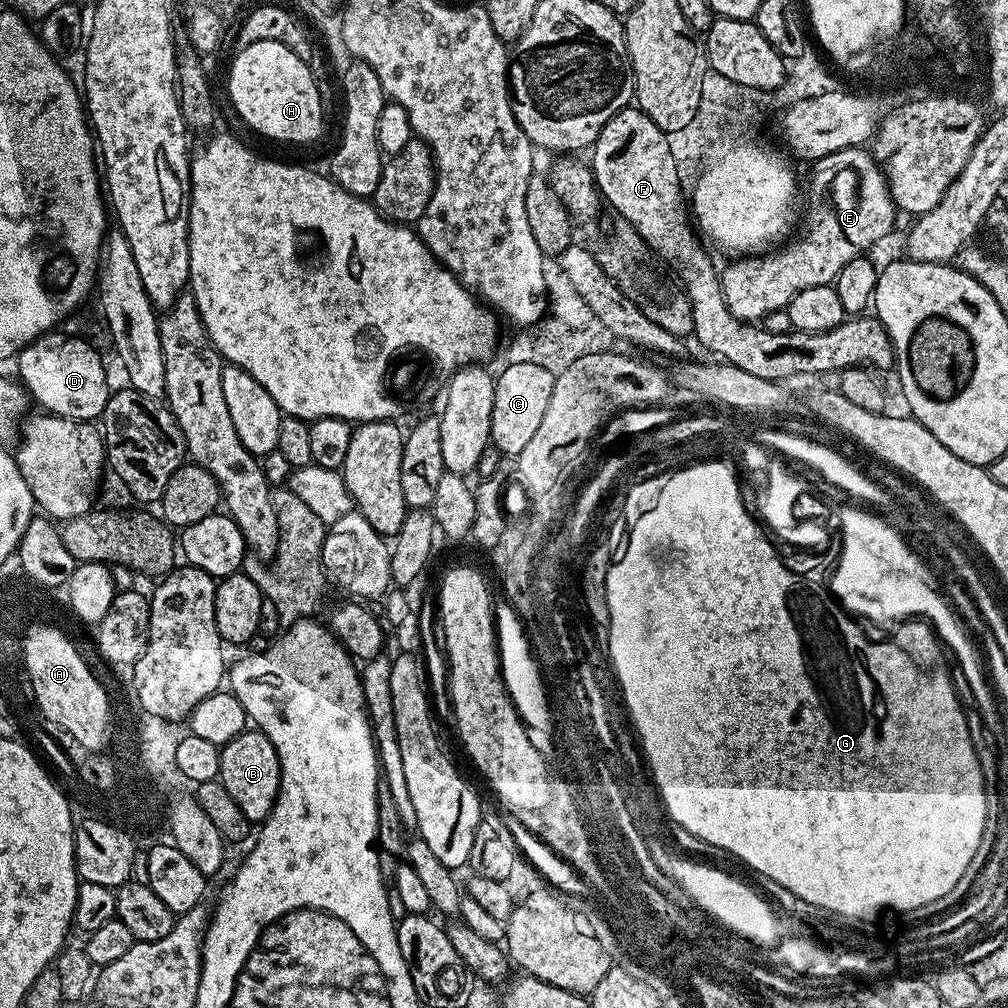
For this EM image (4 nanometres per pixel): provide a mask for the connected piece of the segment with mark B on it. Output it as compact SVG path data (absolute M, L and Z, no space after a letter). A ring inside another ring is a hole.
M245 730L237 734L220 751L220 774L218 780L229 791L230 797L238 804L238 809L251 822L262 822L270 814L276 796L280 792L280 763L278 754L259 730Z

